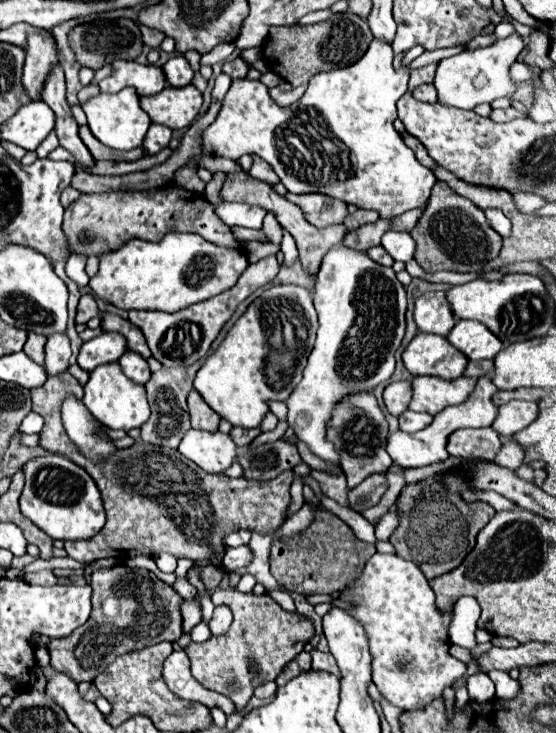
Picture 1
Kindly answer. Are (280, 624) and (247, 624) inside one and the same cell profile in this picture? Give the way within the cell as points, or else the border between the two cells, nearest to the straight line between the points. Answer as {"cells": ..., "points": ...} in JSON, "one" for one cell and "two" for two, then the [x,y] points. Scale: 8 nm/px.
{"cells":"one","points":[[264,622]]}

